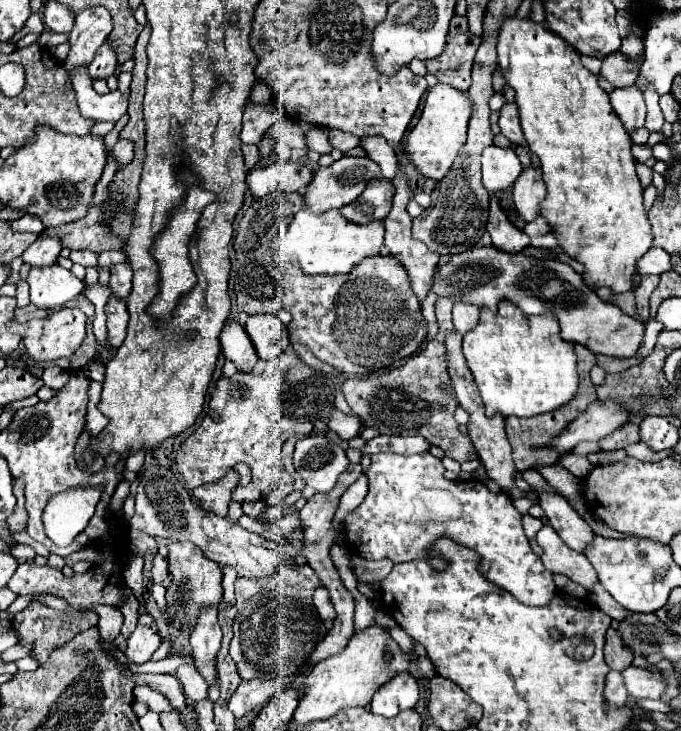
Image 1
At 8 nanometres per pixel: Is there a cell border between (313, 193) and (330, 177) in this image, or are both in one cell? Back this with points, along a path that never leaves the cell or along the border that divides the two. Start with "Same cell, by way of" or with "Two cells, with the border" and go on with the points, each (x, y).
Same cell, by way of (327, 192)

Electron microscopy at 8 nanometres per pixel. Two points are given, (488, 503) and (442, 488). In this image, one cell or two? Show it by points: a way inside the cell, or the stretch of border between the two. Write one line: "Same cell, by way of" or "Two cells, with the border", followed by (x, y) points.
Same cell, by way of (465, 496)

